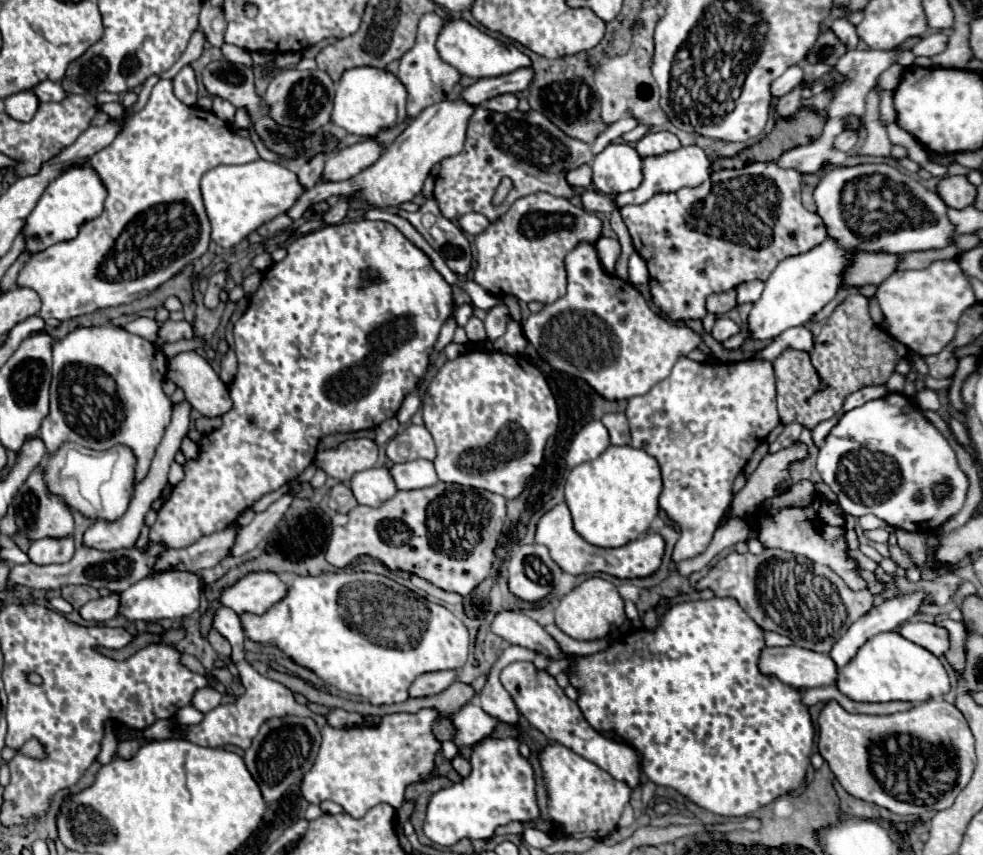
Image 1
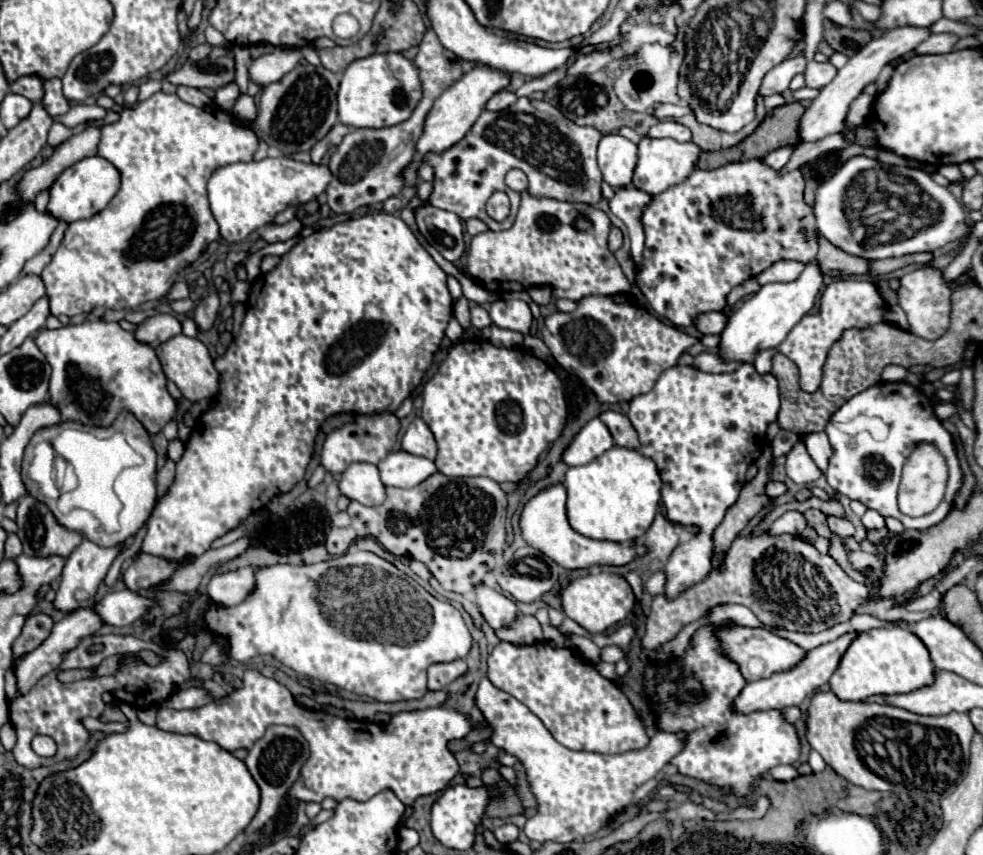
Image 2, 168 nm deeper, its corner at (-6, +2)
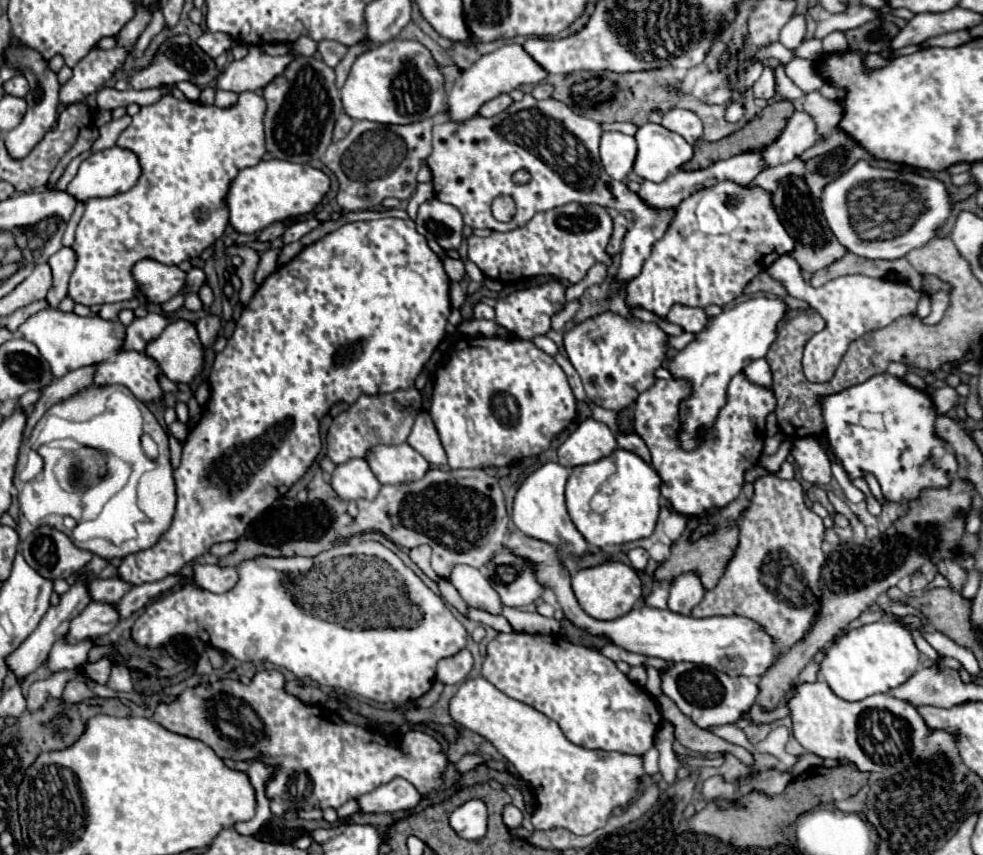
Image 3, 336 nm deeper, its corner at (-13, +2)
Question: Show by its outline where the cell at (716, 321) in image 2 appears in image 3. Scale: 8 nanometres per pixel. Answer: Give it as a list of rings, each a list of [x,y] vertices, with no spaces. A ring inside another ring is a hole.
[[[675,304],[665,318],[673,324],[683,326],[687,332],[699,332],[703,330],[703,324],[707,324],[707,314],[701,308],[691,308],[681,304]]]

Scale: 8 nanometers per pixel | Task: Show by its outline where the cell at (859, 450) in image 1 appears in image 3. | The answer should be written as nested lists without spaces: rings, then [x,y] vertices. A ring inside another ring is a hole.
[[[877,374],[869,380],[849,386],[837,394],[827,394],[821,400],[825,434],[835,454],[841,458],[845,472],[849,478],[861,478],[865,472],[875,474],[881,484],[883,496],[893,502],[905,502],[919,496],[923,488],[943,488],[951,484],[951,474],[957,472],[957,460],[951,450],[947,450],[946,442],[937,438],[935,431],[935,406],[929,394],[905,384],[903,380],[891,374]],[[861,414],[879,414],[883,428],[855,428],[861,420]],[[930,434],[932,446],[937,447],[937,453],[932,456],[928,467],[903,469],[899,456],[908,447],[907,436]]]

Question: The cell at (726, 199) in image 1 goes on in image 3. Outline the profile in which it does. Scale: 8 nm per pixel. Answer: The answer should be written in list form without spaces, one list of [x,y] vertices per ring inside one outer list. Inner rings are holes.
[[[731,182],[703,188],[679,204],[667,234],[655,242],[655,248],[649,260],[643,264],[641,274],[627,284],[625,304],[627,308],[645,308],[657,316],[665,316],[673,304],[697,308],[709,304],[727,306],[743,294],[743,288],[759,274],[759,270],[769,268],[777,256],[783,256],[791,250],[793,240],[779,222],[775,208],[771,208],[769,192],[763,192],[761,188],[747,190],[745,186]]]

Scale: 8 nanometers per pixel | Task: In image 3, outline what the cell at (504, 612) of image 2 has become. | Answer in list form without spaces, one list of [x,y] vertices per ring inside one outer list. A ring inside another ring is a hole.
[[[457,564],[451,568],[449,582],[469,606],[487,610],[491,614],[501,614],[503,604],[499,604],[499,596],[495,596],[495,590],[491,584],[487,584],[487,578],[477,568]]]

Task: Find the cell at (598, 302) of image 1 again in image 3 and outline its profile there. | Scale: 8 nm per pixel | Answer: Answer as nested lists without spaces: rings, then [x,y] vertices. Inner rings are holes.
[[[605,312],[567,332],[565,348],[571,364],[583,380],[587,398],[601,408],[619,412],[655,384],[653,372],[665,360],[667,334],[657,324],[625,320],[613,312]]]

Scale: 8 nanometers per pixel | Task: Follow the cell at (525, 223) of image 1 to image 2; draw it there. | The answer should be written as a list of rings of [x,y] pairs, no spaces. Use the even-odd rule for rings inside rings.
[[[522,196],[522,204],[512,228],[502,232],[486,230],[472,238],[468,252],[468,270],[488,292],[520,292],[536,286],[552,290],[554,298],[580,300],[590,294],[628,294],[626,280],[618,260],[608,250],[606,238],[610,218],[590,206],[572,204],[554,198]]]

